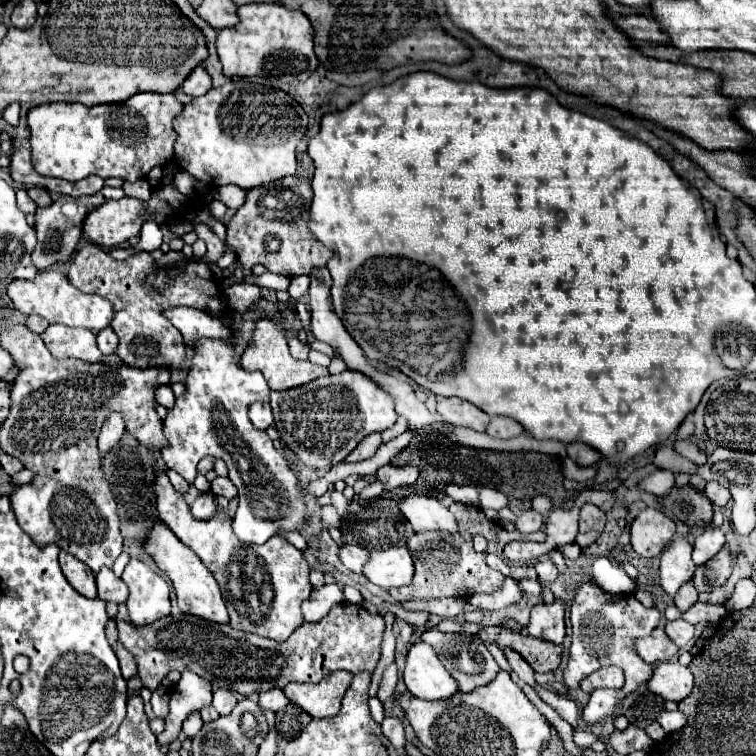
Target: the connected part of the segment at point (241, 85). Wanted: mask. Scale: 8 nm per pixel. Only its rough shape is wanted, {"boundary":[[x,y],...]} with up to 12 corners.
{"boundary":[[239,80],[187,102],[175,162],[251,190],[295,174],[307,114]]}

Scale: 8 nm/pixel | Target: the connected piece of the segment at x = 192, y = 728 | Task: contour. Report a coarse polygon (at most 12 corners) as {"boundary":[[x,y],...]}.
{"boundary":[[199,712],[183,724],[187,738],[195,738],[203,726]]}

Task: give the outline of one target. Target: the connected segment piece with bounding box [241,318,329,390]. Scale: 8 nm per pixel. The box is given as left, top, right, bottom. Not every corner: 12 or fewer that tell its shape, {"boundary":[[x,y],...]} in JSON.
{"boundary":[[257,322],[241,368],[259,370],[271,390],[329,374],[289,354],[283,328]]}

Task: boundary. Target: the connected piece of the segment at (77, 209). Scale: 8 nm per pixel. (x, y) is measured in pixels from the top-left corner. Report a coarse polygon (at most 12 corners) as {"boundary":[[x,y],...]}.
{"boundary":[[105,186],[83,198],[61,196],[37,208],[37,270],[67,260],[89,212],[121,200]]}

